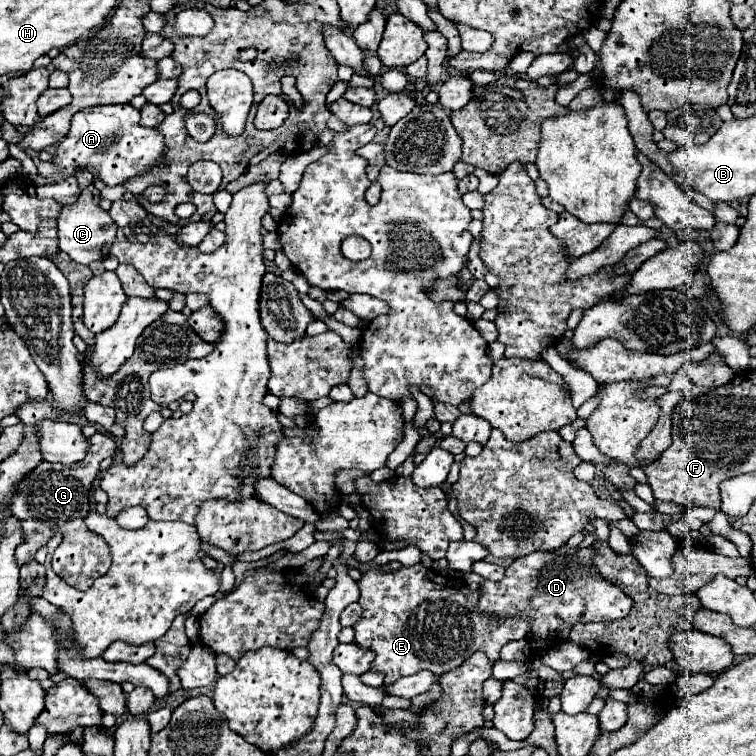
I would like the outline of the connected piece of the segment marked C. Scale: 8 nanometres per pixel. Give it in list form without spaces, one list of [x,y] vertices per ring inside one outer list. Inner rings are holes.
[[[89,188],[81,190],[81,196],[77,202],[63,206],[61,216],[57,220],[57,230],[59,230],[59,248],[61,252],[69,254],[71,260],[79,264],[89,264],[93,260],[101,260],[109,254],[109,248],[115,240],[117,224],[111,220],[111,216],[93,202],[93,194]]]

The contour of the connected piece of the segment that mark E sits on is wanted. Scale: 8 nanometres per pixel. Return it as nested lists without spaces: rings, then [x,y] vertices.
[[[333,538],[331,544],[341,544],[341,560],[353,568],[367,568],[357,582],[363,606],[361,620],[353,626],[355,642],[375,652],[371,670],[385,676],[385,686],[391,686],[401,676],[417,674],[419,670],[431,670],[445,674],[461,666],[471,654],[485,652],[489,660],[499,658],[499,650],[513,640],[521,640],[529,632],[529,622],[523,618],[503,620],[489,614],[475,612],[479,592],[471,592],[461,580],[455,582],[425,568],[421,562],[415,566],[401,566],[397,572],[385,572],[383,564],[357,562],[355,542],[347,538]]]

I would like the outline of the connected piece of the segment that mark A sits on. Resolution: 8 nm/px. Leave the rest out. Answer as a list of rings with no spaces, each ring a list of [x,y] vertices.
[[[109,104],[81,110],[73,116],[71,128],[65,140],[57,146],[53,162],[61,166],[63,174],[69,176],[77,168],[87,168],[95,178],[107,186],[123,184],[125,180],[145,172],[149,166],[159,162],[163,152],[163,136],[153,128],[139,126],[139,112],[131,104]]]

